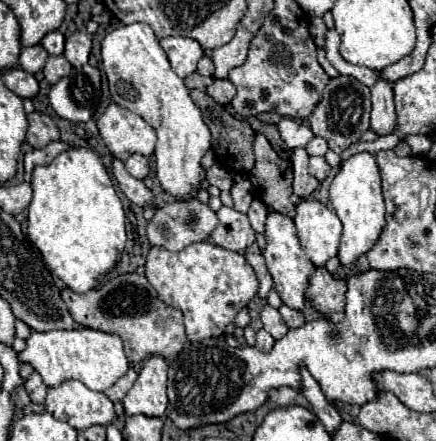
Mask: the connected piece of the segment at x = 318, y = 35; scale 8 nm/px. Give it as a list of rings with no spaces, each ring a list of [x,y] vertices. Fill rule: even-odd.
[[[316,16],[316,18],[310,20],[310,32],[312,32],[312,38],[314,38],[314,42],[316,42],[318,48],[324,46],[324,34],[326,34],[326,30],[328,28],[324,26],[324,20],[320,16]]]

